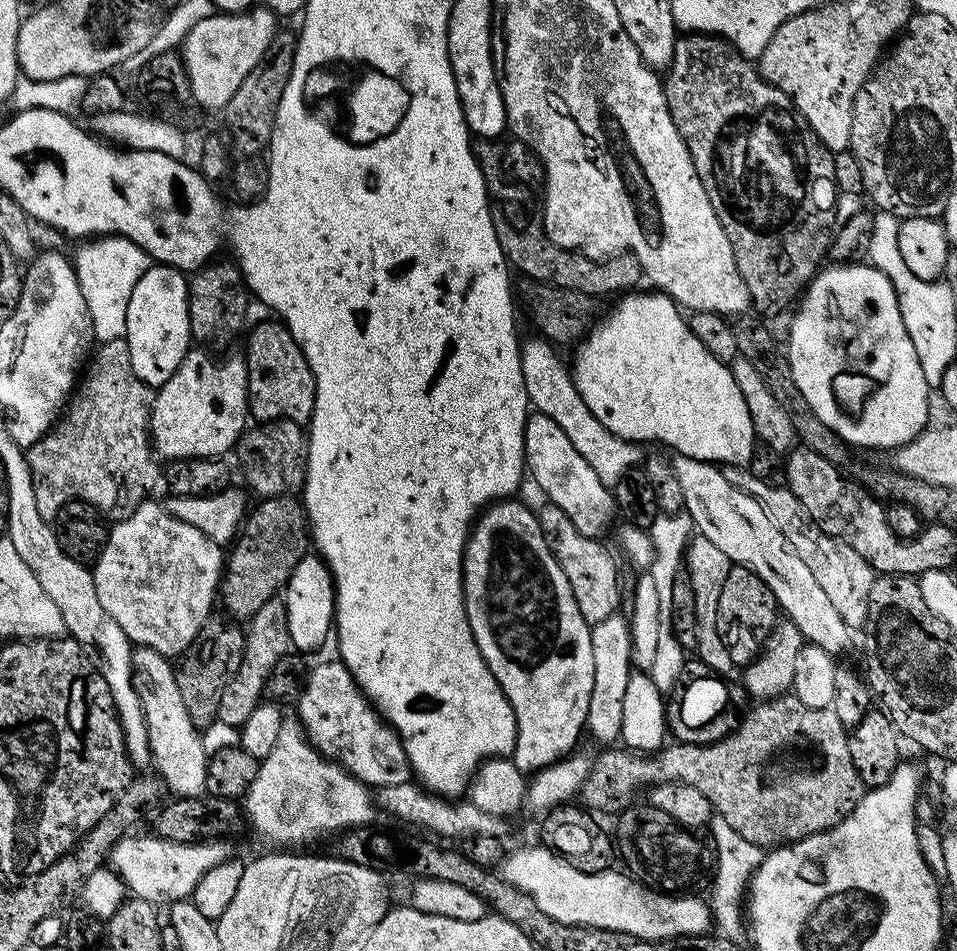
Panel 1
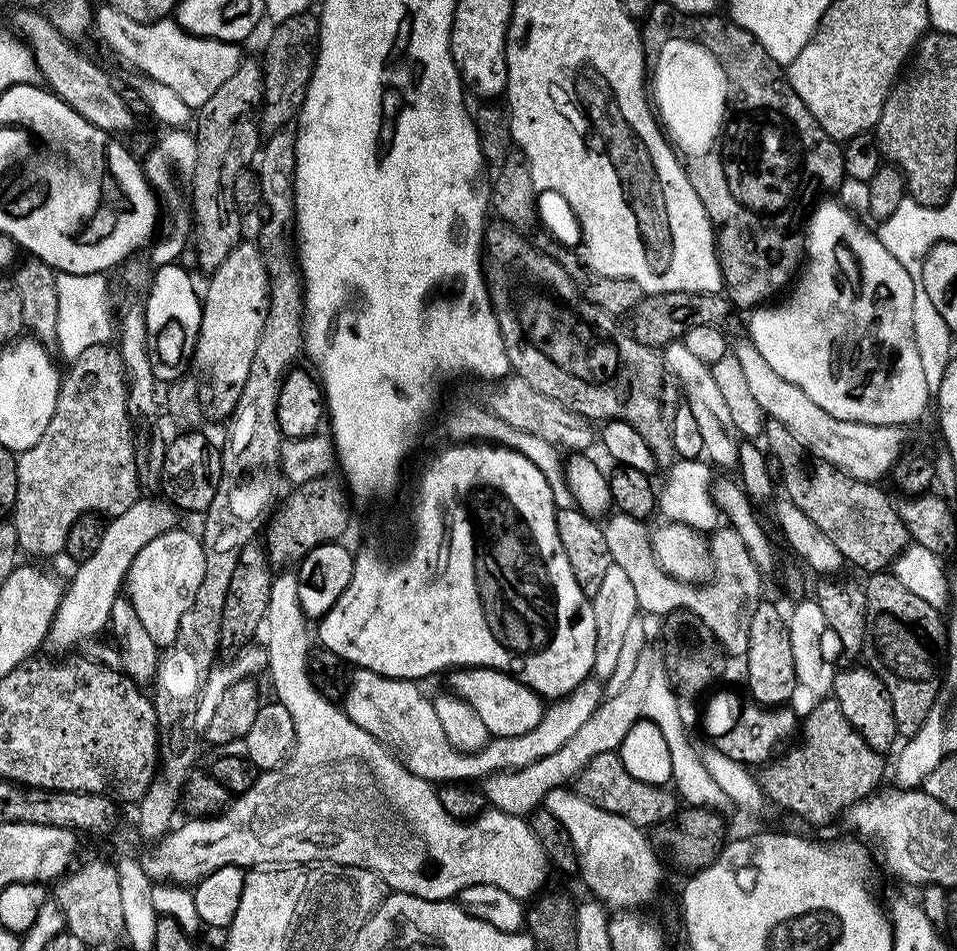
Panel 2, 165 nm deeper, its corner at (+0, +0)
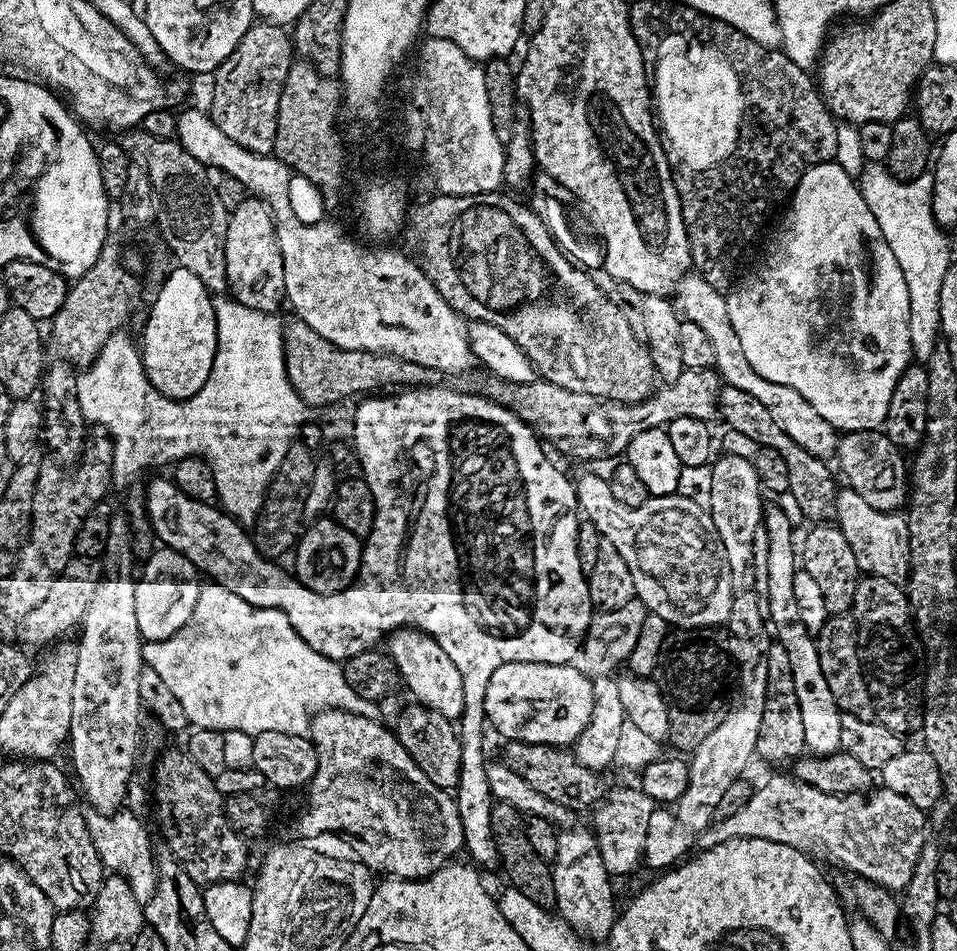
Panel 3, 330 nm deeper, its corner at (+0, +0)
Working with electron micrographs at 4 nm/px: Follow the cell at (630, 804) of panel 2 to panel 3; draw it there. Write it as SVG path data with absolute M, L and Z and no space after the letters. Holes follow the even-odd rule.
M520 740L507 741L508 749L502 757L507 768L514 770L521 778L526 778L538 794L546 794L554 802L562 806L579 810L579 808L591 809L599 805L609 795L610 787L603 780L599 771L587 768L582 761L576 759L575 751L567 747L556 747L550 744L524 744Z

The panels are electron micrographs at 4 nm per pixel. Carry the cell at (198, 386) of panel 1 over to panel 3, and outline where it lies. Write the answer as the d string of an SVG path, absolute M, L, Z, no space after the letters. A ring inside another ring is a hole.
M245 198L237 208L231 209L226 226L226 258L224 259L224 273L228 279L228 292L232 299L248 308L259 312L279 313L280 303L285 303L283 286L282 250L275 237L275 218L268 208L267 202L257 198Z

